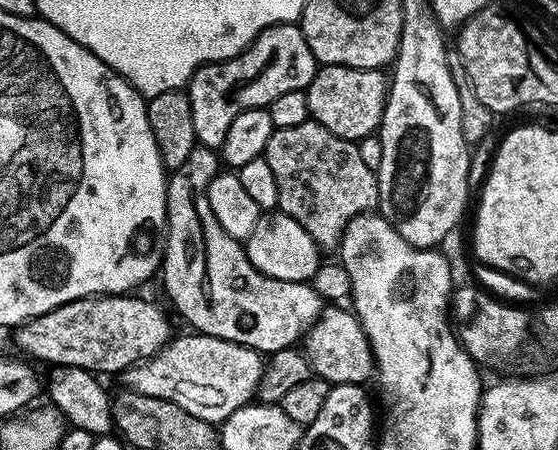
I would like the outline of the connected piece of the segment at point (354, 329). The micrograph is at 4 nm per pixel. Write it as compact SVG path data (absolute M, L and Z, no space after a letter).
M331 305L320 315L305 336L306 357L311 370L318 378L332 385L336 383L366 384L367 378L376 374L375 358L354 310L343 305Z

